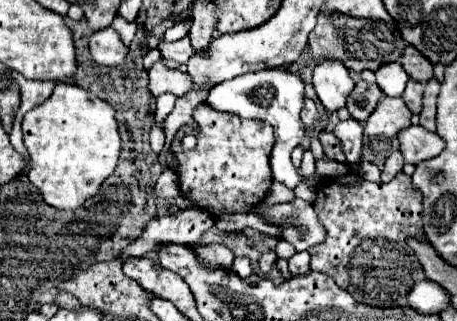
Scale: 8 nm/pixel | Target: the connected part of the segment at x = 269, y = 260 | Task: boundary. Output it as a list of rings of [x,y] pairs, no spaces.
[[[268,250],[268,252],[264,252],[260,256],[260,262],[258,264],[260,264],[260,270],[264,274],[268,274],[275,268],[276,262],[278,262],[278,256],[272,250]]]

